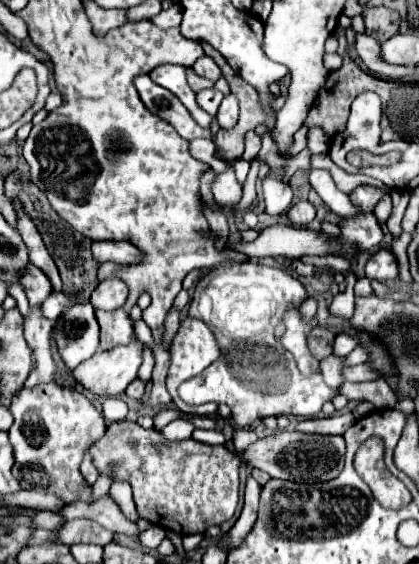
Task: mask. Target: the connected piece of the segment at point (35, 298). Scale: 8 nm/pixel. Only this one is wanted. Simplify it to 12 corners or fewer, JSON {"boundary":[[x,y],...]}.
{"boundary":[[30,266],[22,286],[30,306],[52,294],[52,284],[40,268]]}

